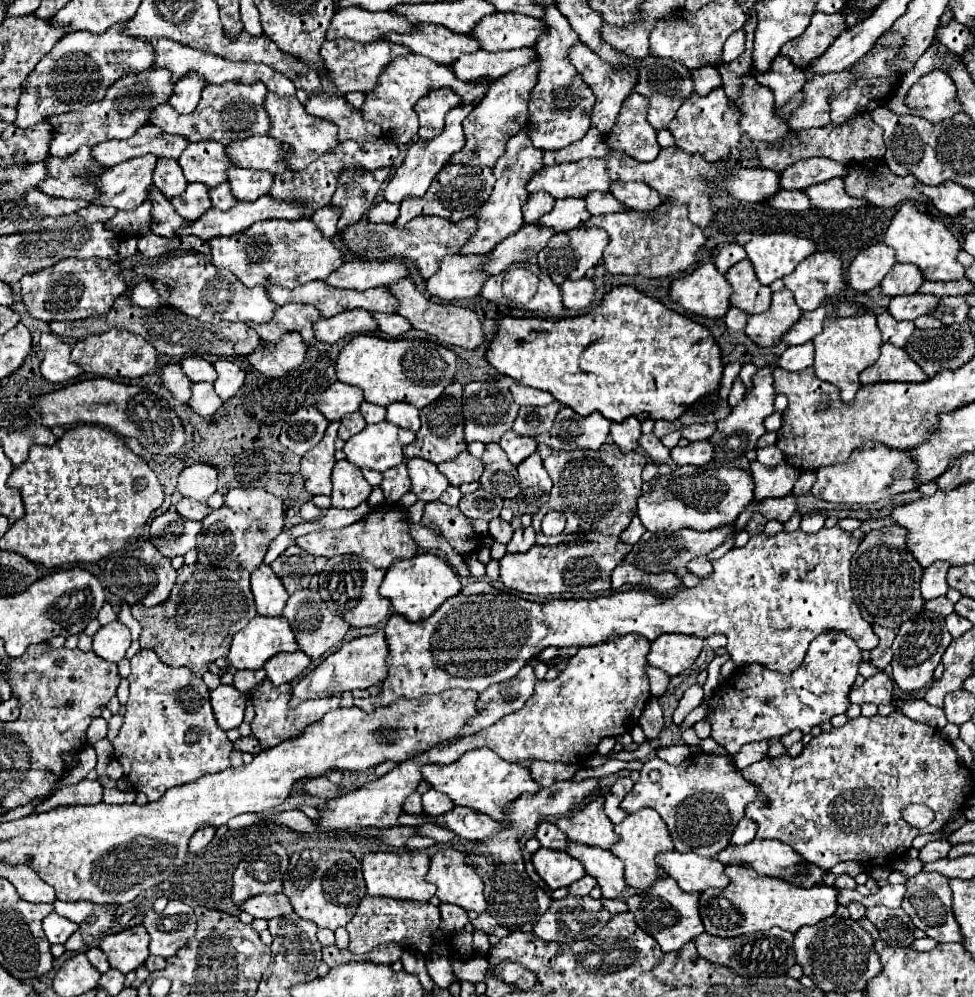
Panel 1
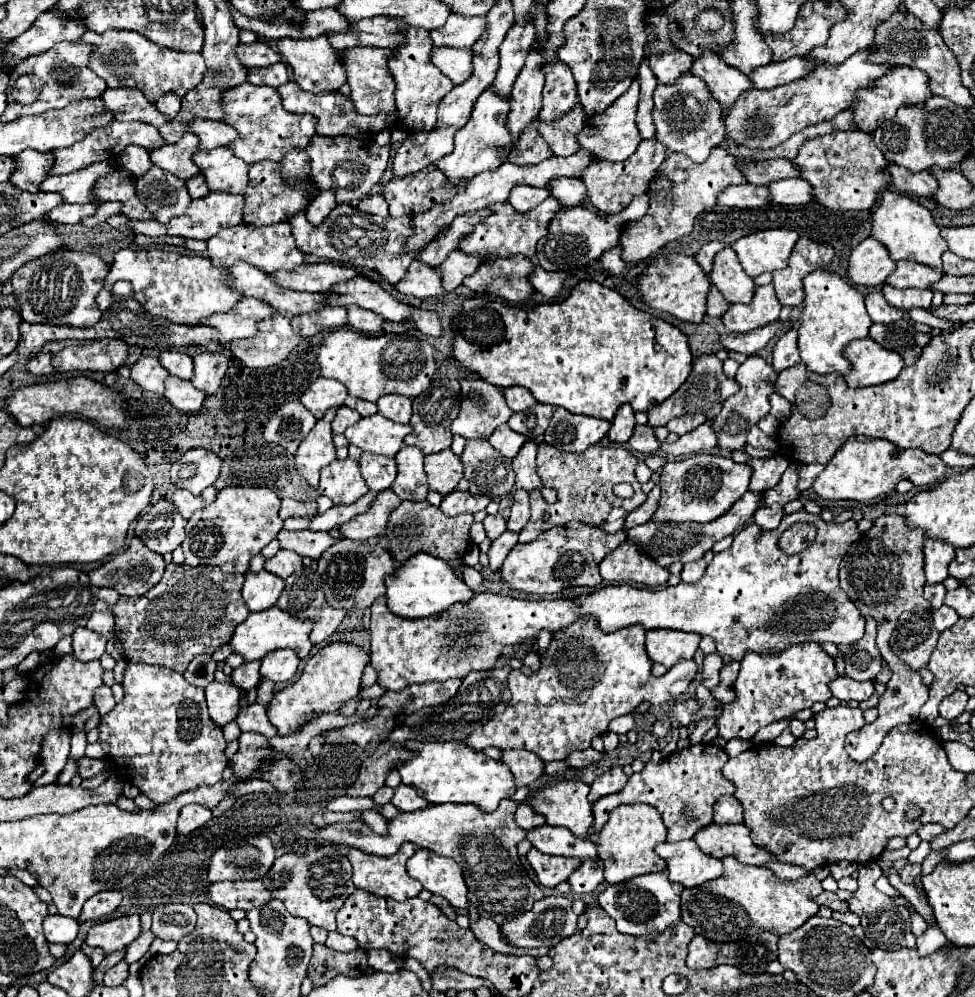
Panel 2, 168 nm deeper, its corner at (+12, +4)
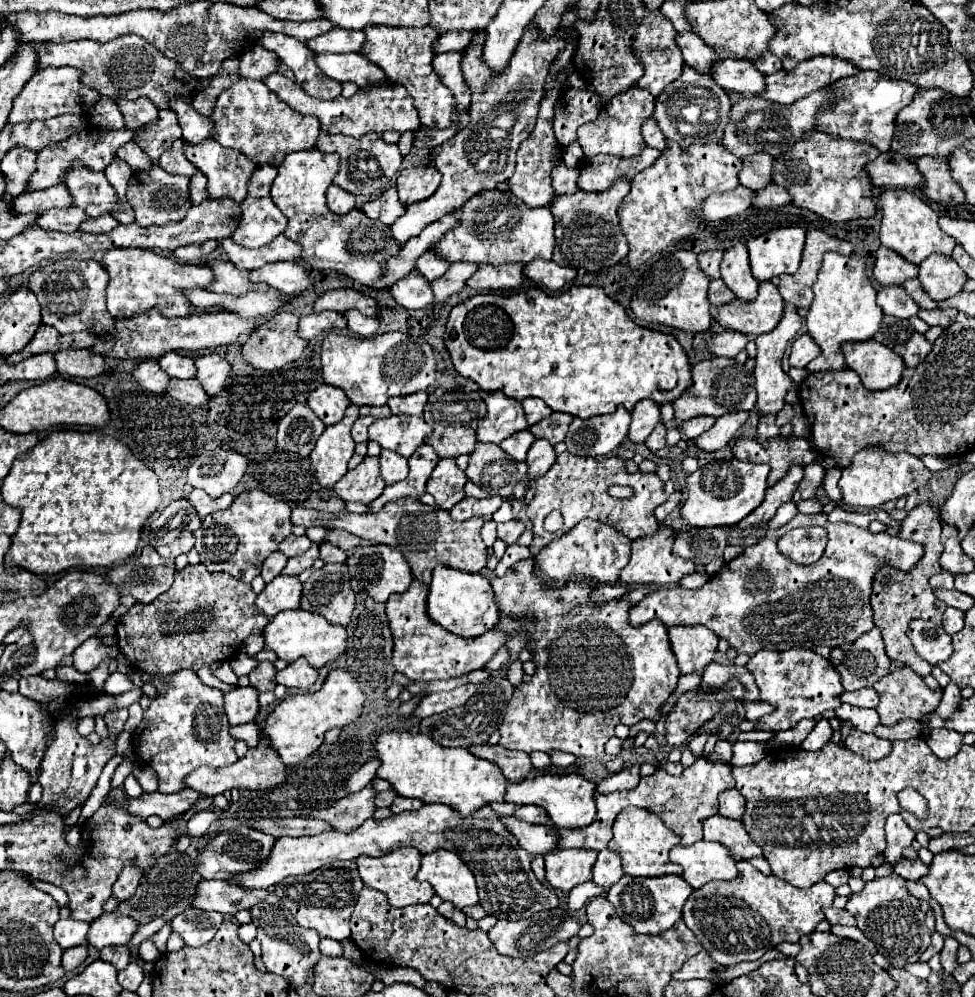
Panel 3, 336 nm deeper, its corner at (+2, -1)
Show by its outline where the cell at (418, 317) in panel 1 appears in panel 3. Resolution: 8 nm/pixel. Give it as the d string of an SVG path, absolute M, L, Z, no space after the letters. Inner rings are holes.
M352 288L346 290L330 290L318 296L314 302L314 312L324 312L324 310L334 310L334 312L346 312L350 308L360 310L364 316L376 316L376 302Z

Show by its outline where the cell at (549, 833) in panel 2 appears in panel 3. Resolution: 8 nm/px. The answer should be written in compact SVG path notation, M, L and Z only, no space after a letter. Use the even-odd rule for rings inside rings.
M500 816L500 820L508 826L508 832L512 832L518 840L518 846L526 850L528 854L548 854L556 850L558 834L550 826L538 826L530 822L520 822L514 816Z

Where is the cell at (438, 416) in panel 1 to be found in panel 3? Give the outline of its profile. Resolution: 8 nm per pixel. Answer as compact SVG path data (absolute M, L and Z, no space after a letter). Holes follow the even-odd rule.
M468 388L432 390L428 404L424 408L424 420L434 428L434 432L432 436L426 438L426 444L430 444L440 458L458 458L460 454L470 454L478 442L476 440L478 418L484 418L484 414L486 406L480 390L468 390Z

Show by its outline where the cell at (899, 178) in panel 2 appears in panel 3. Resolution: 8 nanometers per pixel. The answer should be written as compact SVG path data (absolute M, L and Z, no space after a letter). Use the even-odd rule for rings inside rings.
M890 152L868 162L866 174L872 186L880 188L916 188L922 184L922 176L916 166L906 158L900 158L900 154Z

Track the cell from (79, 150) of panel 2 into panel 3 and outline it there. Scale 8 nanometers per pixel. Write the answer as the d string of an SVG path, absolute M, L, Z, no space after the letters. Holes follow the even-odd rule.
M88 128L88 130L80 130L78 134L72 134L68 140L64 142L56 142L52 146L44 146L44 150L38 152L36 158L36 174L32 174L32 178L28 180L28 190L46 190L50 186L60 184L60 176L64 176L70 170L70 164L74 160L84 162L90 170L104 170L112 160L114 160L114 152L130 142L134 138L134 130L102 130L102 128Z

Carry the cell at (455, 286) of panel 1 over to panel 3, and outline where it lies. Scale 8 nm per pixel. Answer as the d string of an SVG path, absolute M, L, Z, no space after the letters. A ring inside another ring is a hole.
M412 270L412 274L400 278L400 282L396 282L390 288L390 294L396 300L396 304L400 304L402 308L412 308L412 310L420 310L434 302L432 288L418 270Z

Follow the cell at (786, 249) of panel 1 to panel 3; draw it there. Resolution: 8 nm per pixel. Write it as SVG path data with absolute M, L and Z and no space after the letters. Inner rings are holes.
M800 226L770 230L748 242L752 274L762 282L780 274L794 274L800 266L806 232Z

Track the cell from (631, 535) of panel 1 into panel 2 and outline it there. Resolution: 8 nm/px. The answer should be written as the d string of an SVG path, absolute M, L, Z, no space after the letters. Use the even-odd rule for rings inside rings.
M656 485L656 487L648 493L648 499L646 499L638 509L634 509L632 513L628 513L628 517L626 517L626 521L624 521L624 529L632 529L632 527L636 527L636 525L646 523L646 521L652 517L652 513L656 511L658 499L660 499L660 487Z

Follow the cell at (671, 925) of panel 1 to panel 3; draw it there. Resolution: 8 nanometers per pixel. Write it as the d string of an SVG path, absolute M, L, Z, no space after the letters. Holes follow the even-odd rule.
M676 874L656 876L656 878L634 878L622 876L608 892L606 900L616 908L616 914L622 922L630 924L638 934L660 934L672 928L682 918L682 906L692 894L692 888L684 878Z

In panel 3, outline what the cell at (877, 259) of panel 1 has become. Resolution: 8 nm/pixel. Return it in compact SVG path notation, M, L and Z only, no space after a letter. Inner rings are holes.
M884 246L878 248L876 252L876 264L874 264L874 278L878 284L888 286L888 284L904 284L908 278L916 278L918 266L912 262L904 262L900 254L894 250L888 250Z

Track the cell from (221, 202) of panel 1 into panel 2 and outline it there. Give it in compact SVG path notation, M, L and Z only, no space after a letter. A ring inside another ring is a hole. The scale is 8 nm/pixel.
M196 175L194 179L186 181L186 185L188 185L188 193L190 193L192 199L206 197L206 193L210 193L210 189L208 189L208 185L206 185L206 179L204 179L202 175Z

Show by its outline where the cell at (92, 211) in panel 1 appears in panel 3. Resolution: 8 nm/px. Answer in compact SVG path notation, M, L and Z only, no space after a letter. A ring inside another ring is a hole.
M72 206L68 210L48 210L44 214L38 214L36 224L44 230L60 230L60 232L72 232L76 230L84 220L88 220L86 212Z

